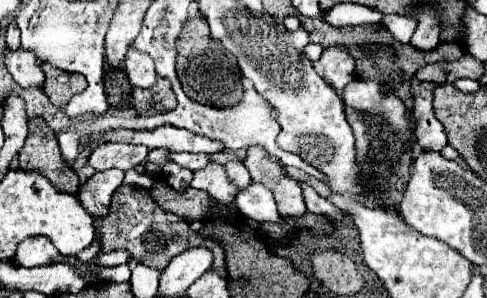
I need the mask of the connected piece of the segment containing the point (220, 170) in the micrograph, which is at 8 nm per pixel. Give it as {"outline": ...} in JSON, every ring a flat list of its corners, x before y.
{"outline":[[211,163,205,169,195,171,195,177,193,177,191,185,195,189,201,189,201,191,209,193,219,205,231,205,231,201,237,197,237,191,239,191,229,181,229,177,225,173,225,167,217,165,217,163]]}

